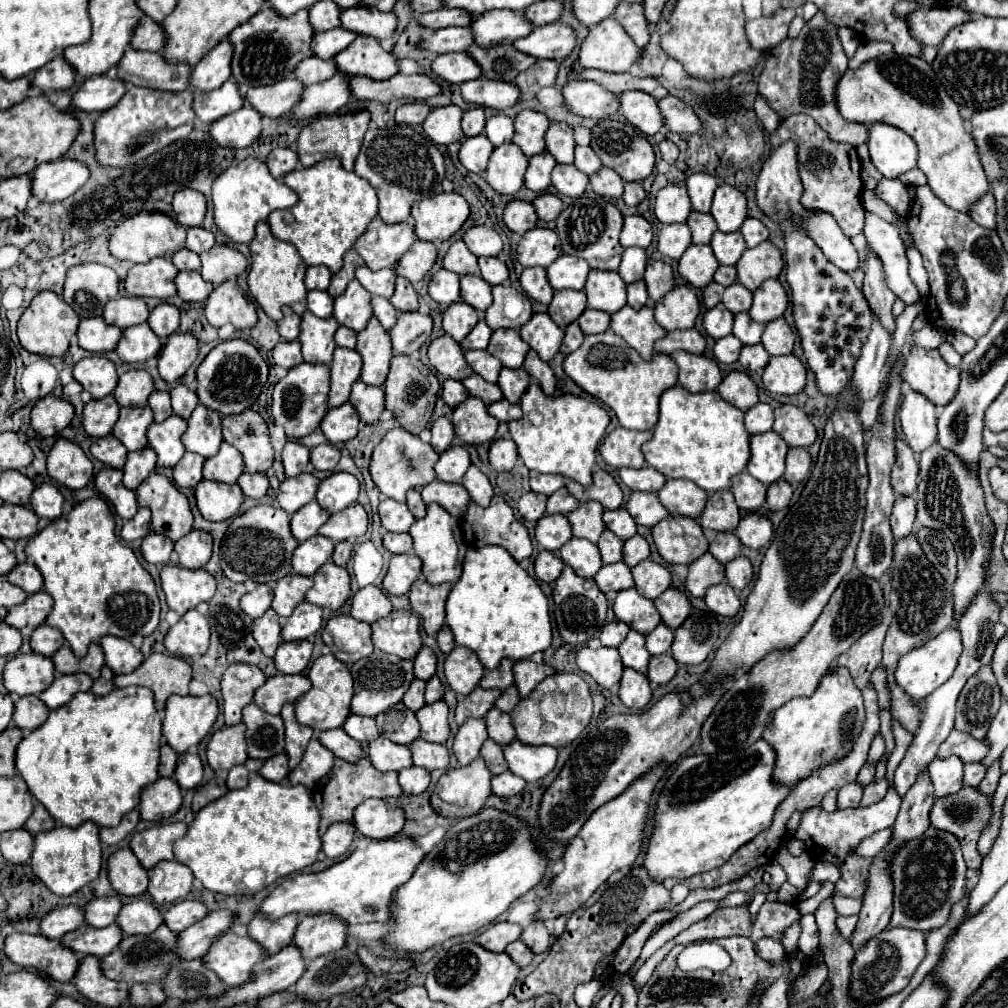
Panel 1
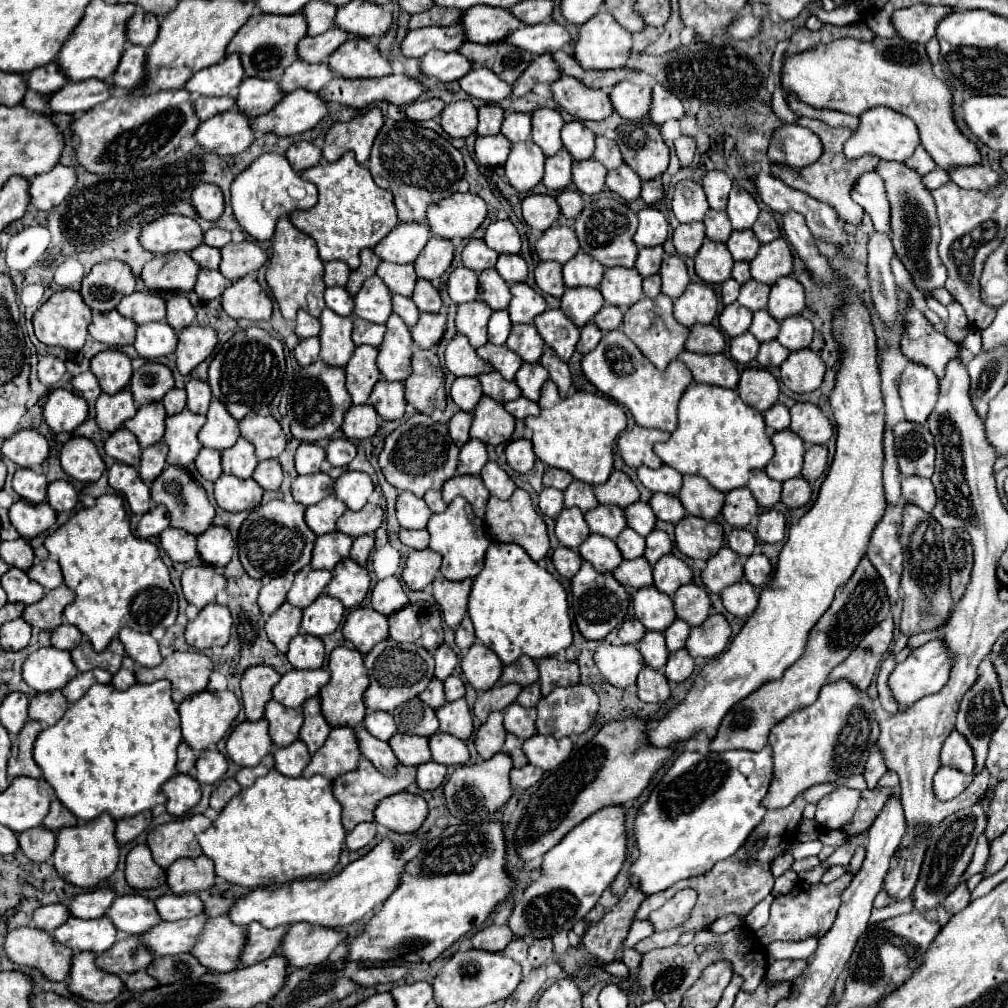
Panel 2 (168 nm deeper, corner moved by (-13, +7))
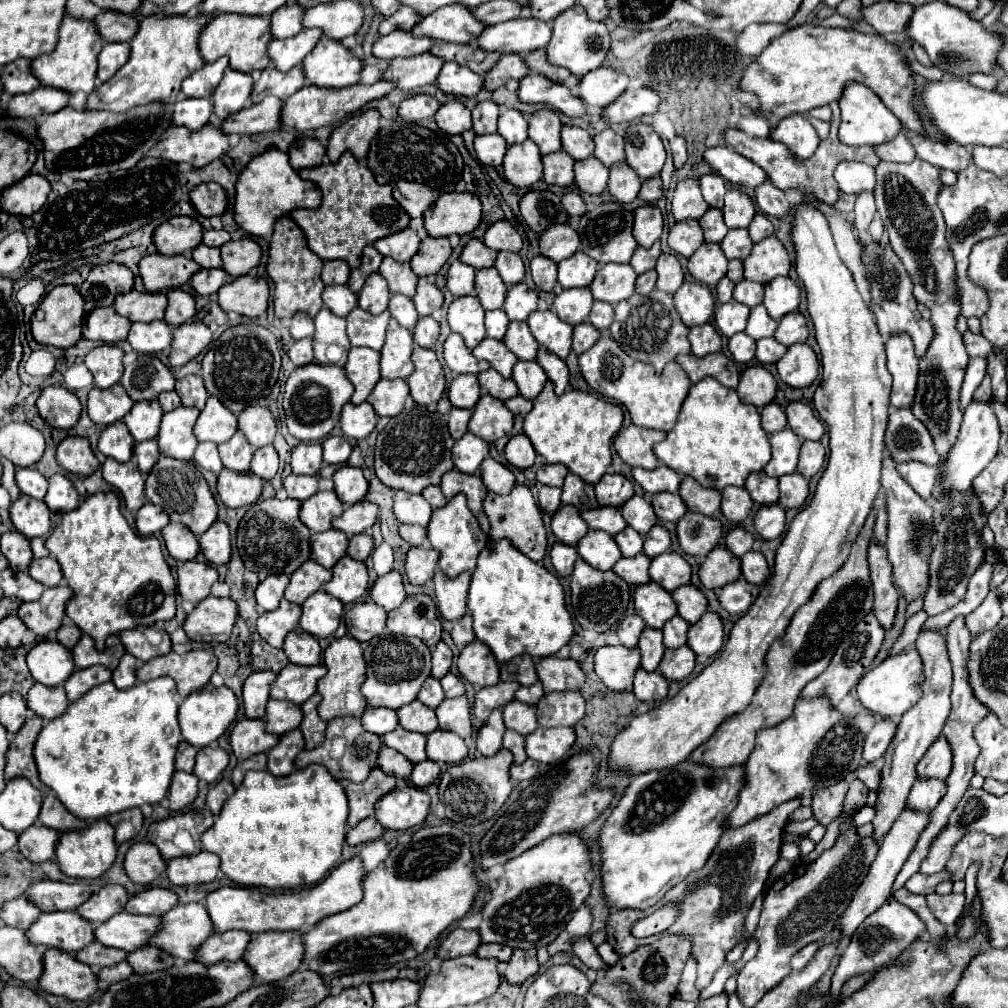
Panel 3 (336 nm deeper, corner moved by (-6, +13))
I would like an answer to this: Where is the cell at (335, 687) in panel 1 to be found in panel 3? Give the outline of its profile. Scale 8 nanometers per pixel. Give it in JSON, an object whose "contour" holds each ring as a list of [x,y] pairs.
{"contour":[[[352,636],[336,638],[324,652],[324,664],[328,668],[328,674],[318,680],[318,692],[322,694],[322,704],[318,706],[318,712],[322,720],[332,720],[340,716],[354,716],[360,718],[362,712],[366,710],[366,698],[360,692],[360,686],[366,678],[366,660],[364,660],[364,650],[358,640]]]}

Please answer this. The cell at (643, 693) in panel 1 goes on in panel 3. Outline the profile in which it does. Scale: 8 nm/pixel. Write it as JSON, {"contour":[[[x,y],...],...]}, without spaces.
{"contour":[[[638,668],[634,678],[634,694],[642,702],[660,702],[668,694],[668,680],[660,672],[646,672]]]}

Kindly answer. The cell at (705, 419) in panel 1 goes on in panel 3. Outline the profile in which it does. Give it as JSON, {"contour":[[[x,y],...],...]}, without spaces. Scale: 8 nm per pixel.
{"contour":[[[708,376],[690,388],[688,398],[682,404],[676,426],[666,434],[666,438],[660,444],[654,446],[654,454],[668,468],[692,476],[704,488],[722,490],[726,486],[744,486],[750,472],[760,472],[770,460],[770,442],[768,442],[768,434],[760,426],[758,408],[740,402],[736,390],[730,390],[718,384],[718,380]]]}

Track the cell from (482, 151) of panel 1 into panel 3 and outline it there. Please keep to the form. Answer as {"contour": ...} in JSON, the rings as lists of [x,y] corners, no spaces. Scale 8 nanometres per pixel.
{"contour":[[[500,134],[476,136],[476,140],[474,140],[476,156],[486,166],[500,166],[504,160],[506,148],[508,148],[508,144],[506,144],[506,140],[502,140]]]}

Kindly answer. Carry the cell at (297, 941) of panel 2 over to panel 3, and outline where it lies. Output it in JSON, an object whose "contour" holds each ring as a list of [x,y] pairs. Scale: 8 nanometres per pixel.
{"contour":[[[262,932],[262,936],[256,938],[252,936],[242,960],[250,966],[254,974],[254,984],[258,986],[258,984],[276,984],[286,976],[294,974],[300,966],[302,954],[304,954],[304,944],[300,932]]]}

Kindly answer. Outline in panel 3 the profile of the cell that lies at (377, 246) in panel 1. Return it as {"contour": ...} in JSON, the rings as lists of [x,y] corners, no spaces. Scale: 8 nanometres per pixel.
{"contour":[[[404,228],[396,234],[390,234],[382,240],[378,240],[374,244],[374,248],[382,254],[382,256],[390,256],[398,262],[408,262],[412,260],[412,256],[418,252],[418,244],[420,244],[420,238],[416,234],[416,230],[412,228]]]}

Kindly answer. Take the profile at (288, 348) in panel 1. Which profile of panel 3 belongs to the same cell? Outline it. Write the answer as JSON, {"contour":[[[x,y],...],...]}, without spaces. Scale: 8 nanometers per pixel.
{"contour":[[[304,338],[292,344],[292,348],[288,350],[288,356],[292,360],[294,366],[302,366],[302,364],[312,364],[314,362],[314,354],[312,354],[312,338]]]}

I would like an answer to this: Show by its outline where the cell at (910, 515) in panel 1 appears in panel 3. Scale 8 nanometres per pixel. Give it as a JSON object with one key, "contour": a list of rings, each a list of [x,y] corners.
{"contour":[[[916,460],[910,462],[902,462],[898,464],[898,472],[902,474],[904,480],[908,480],[908,484],[924,498],[932,498],[932,490],[936,484],[936,466],[928,466]]]}

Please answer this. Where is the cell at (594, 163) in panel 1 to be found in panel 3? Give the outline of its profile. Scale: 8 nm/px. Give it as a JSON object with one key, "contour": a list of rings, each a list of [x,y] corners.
{"contour":[[[610,128],[602,130],[600,134],[594,136],[594,142],[596,142],[596,152],[594,152],[594,156],[596,156],[606,168],[610,168],[610,166],[616,164],[616,162],[626,160],[626,156],[624,156],[624,136],[616,134],[614,130],[610,130]]]}

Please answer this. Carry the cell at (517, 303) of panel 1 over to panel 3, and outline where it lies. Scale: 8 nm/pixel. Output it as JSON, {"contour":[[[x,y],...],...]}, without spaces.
{"contour":[[[526,282],[514,284],[508,290],[504,310],[510,316],[510,320],[526,320],[526,316],[530,316],[530,312],[534,312],[536,308],[538,308],[538,296],[534,290],[526,286]]]}

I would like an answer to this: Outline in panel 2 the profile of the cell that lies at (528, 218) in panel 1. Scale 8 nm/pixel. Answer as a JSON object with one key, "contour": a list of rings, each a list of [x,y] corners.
{"contour":[[[531,194],[523,200],[523,218],[531,228],[547,230],[559,218],[559,204],[553,196]]]}

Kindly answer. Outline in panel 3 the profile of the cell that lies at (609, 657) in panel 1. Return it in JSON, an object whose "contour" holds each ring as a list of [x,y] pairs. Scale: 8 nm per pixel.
{"contour":[[[602,646],[596,652],[596,674],[614,692],[632,690],[634,672],[640,666],[638,648]]]}

